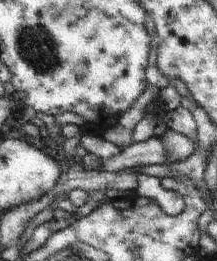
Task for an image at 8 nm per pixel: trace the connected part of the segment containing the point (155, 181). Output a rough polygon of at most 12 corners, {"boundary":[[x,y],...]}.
{"boundary":[[136,177],[136,197],[156,201],[164,213],[176,217],[184,205],[166,191],[158,177]]}

